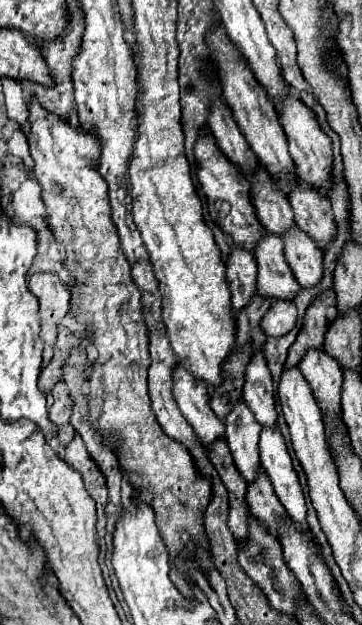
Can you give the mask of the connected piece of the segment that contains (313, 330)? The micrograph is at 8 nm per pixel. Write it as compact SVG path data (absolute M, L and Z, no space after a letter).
M327 292L323 296L319 296L311 306L309 310L305 312L305 322L303 322L303 328L301 332L297 334L297 340L295 344L291 346L289 350L289 356L287 356L287 362L285 366L287 368L293 368L297 366L303 356L307 354L307 350L319 350L323 346L323 338L325 338L325 332L329 330L331 322L335 320L337 316L337 308L335 308L335 292Z

